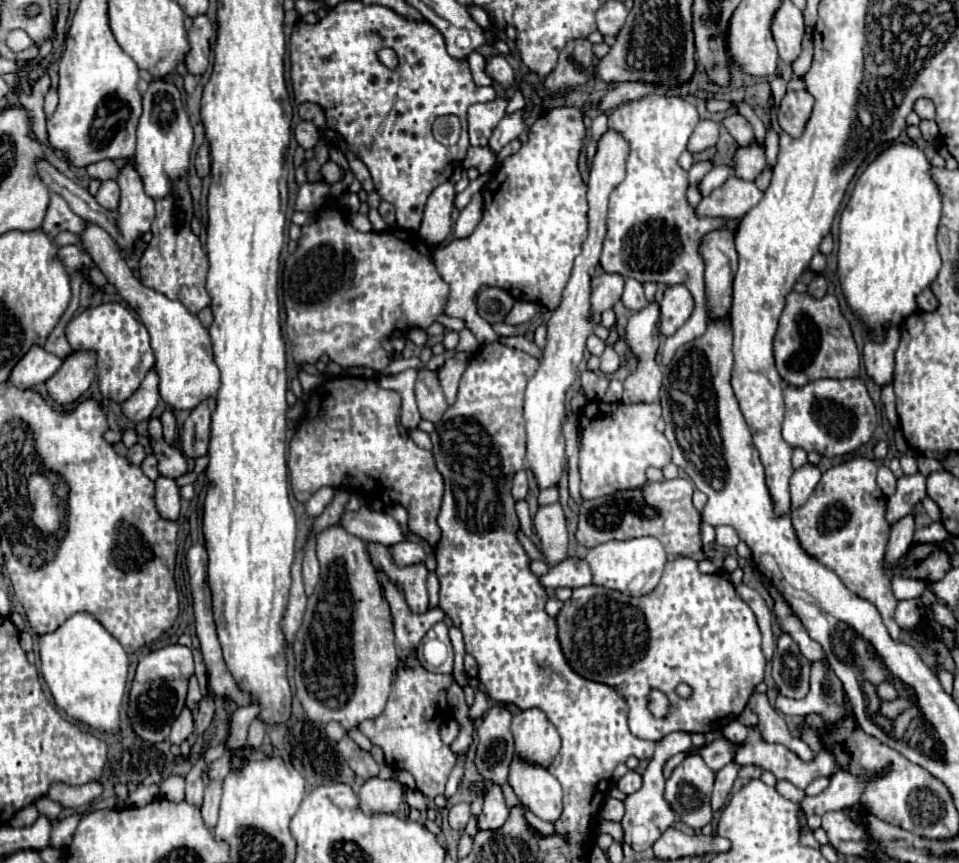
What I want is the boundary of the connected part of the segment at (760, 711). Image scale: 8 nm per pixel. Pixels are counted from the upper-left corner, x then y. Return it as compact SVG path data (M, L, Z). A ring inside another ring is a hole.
M754 694L750 697L748 705L758 716L758 726L764 740L784 744L786 748L796 752L802 760L812 760L816 756L816 752L810 752L810 748L806 748L806 744L802 744L800 738L790 736L784 718L768 704L766 694Z

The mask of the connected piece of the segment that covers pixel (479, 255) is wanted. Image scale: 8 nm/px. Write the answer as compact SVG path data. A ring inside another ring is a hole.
M556 106L556 108L548 108L540 114L540 118L530 126L530 138L526 144L522 144L522 148L512 154L510 158L504 160L504 164L494 172L490 184L486 184L482 188L482 198L484 198L484 216L480 220L480 224L476 226L476 230L472 232L470 238L464 238L464 240L452 240L448 246L440 246L436 248L434 252L434 264L440 272L440 276L446 280L446 284L450 286L450 292L448 292L448 302L446 302L446 308L444 308L444 314L448 316L454 316L454 318L460 318L466 322L466 328L470 328L478 342L480 344L490 344L494 340L498 340L498 336L492 329L491 325L486 322L476 310L476 303L474 296L478 292L480 286L498 286L498 288L504 288L508 292L512 292L514 300L526 300L526 302L538 302L542 306L546 306L548 310L554 310L558 308L560 304L560 298L562 298L562 290L566 288L566 282L570 278L570 272L572 272L572 264L574 264L574 258L578 256L580 248L582 248L582 240L586 238L586 184L584 180L580 178L580 172L578 172L578 154L580 154L580 148L582 148L582 138L584 138L584 124L582 124L582 112L578 108L568 108L568 106Z

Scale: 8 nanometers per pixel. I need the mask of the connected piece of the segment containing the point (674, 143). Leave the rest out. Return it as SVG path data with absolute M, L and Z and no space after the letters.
M648 94L638 100L630 100L614 110L608 112L608 128L616 130L628 144L630 144L630 154L626 160L626 176L624 180L612 190L610 194L610 208L608 208L608 234L604 240L604 250L600 258L600 266L606 272L620 274L624 278L636 278L638 282L664 282L666 286L674 284L686 284L690 288L696 310L690 316L690 320L678 328L670 338L666 338L664 352L662 352L662 362L668 366L670 360L674 358L676 350L692 342L694 338L700 338L706 332L706 314L704 314L704 260L700 258L698 246L700 240L706 232L712 232L714 228L722 226L722 218L698 218L694 208L686 202L686 190L688 190L688 180L686 180L686 170L678 166L680 154L686 150L688 138L694 132L698 124L698 110L686 102L684 98L678 96L666 96L666 94Z

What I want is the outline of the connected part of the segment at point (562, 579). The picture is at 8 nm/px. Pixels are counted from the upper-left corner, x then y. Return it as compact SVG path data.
M566 558L562 564L550 568L548 574L538 578L544 588L580 588L592 584L592 572L586 560Z

